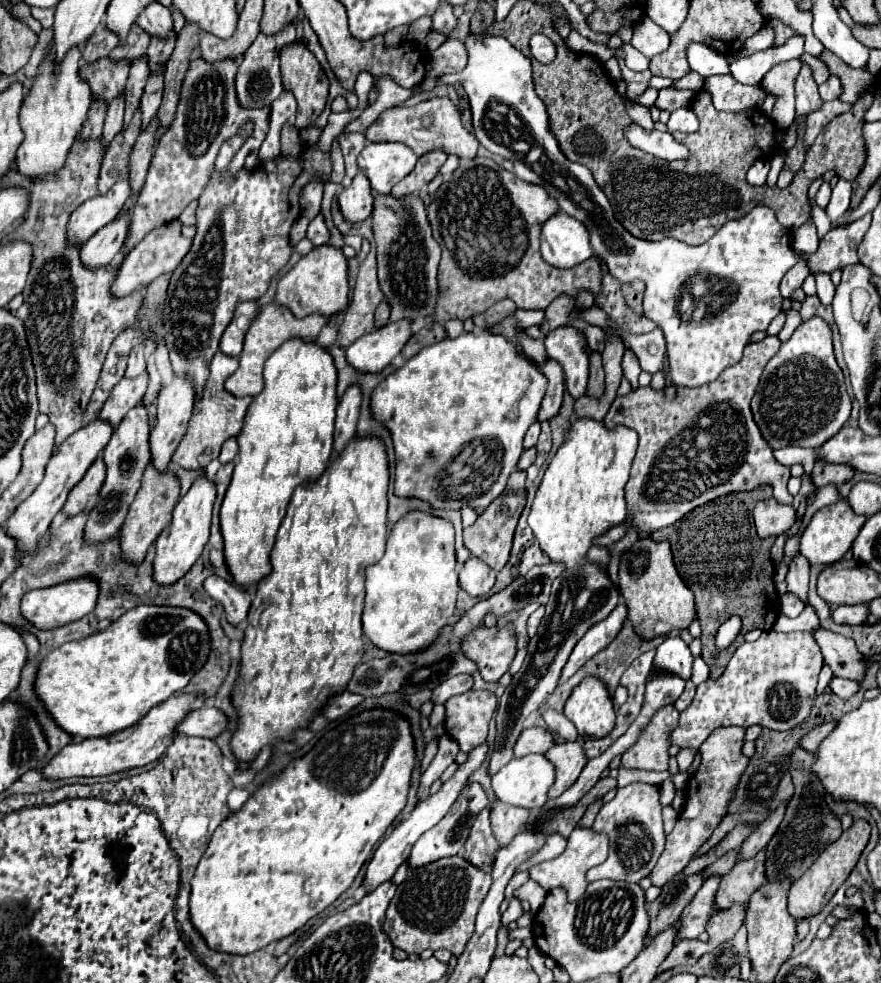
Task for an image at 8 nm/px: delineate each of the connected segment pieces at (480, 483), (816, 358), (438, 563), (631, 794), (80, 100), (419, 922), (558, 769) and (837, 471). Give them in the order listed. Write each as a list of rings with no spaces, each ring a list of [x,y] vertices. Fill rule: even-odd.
[[[485,329],[485,331],[471,331],[471,333],[461,333],[459,337],[451,339],[443,339],[441,343],[435,343],[431,347],[425,347],[423,351],[419,351],[415,357],[411,357],[409,361],[405,361],[405,365],[397,371],[393,371],[391,375],[387,375],[377,387],[375,391],[371,393],[371,411],[377,419],[381,419],[391,435],[393,435],[393,445],[395,445],[395,493],[399,497],[419,497],[419,499],[425,499],[429,501],[433,507],[437,509],[461,509],[465,505],[471,505],[475,509],[485,509],[503,489],[505,489],[505,483],[511,475],[511,471],[515,469],[521,453],[523,453],[523,437],[529,429],[531,423],[537,421],[537,411],[541,407],[541,399],[547,391],[547,377],[543,375],[541,367],[535,365],[523,351],[517,351],[515,343],[511,343],[505,335],[501,333],[495,333],[491,329]],[[471,447],[471,455],[467,457],[467,453],[463,453],[463,449]]]
[[[811,317],[803,321],[795,333],[781,345],[779,353],[775,353],[769,363],[765,365],[765,371],[759,381],[759,389],[753,395],[751,411],[755,417],[757,427],[761,429],[761,435],[771,445],[771,449],[781,449],[787,445],[793,447],[813,447],[819,449],[823,441],[829,441],[849,419],[851,413],[851,399],[845,391],[843,371],[839,369],[835,357],[833,357],[833,345],[831,345],[831,329],[829,325],[819,319]]]
[[[417,509],[405,513],[387,537],[385,555],[365,569],[365,637],[391,653],[413,653],[431,645],[455,611],[459,591],[455,565],[451,521]]]
[[[631,783],[627,787],[617,789],[617,795],[605,803],[593,823],[593,831],[605,833],[609,837],[609,857],[605,863],[587,871],[587,881],[597,879],[619,879],[627,883],[639,883],[647,877],[665,845],[665,831],[661,821],[661,801],[659,789],[647,783]]]
[[[69,49],[63,61],[55,61],[55,53],[47,53],[39,65],[35,85],[25,95],[25,101],[19,111],[19,123],[25,133],[23,143],[17,151],[17,167],[23,175],[39,177],[43,173],[55,173],[61,169],[69,147],[81,131],[81,125],[87,117],[91,105],[91,89],[87,81],[79,75],[81,49]]]
[[[457,855],[433,861],[431,865],[425,865],[423,869],[411,869],[407,873],[407,879],[397,887],[397,893],[387,909],[387,919],[383,929],[389,935],[391,943],[407,951],[409,955],[411,953],[419,955],[423,949],[435,951],[443,947],[459,957],[471,933],[475,931],[475,915],[489,887],[491,887],[491,875],[483,873],[483,869],[475,869],[475,865],[467,863],[463,857],[457,857]]]
[[[557,743],[545,753],[545,757],[555,765],[555,783],[547,793],[549,797],[559,797],[569,789],[587,763],[579,743]]]
[[[815,461],[815,469],[811,473],[811,479],[817,487],[823,487],[827,483],[845,483],[853,479],[853,469],[847,469],[847,465],[823,465],[823,461]]]

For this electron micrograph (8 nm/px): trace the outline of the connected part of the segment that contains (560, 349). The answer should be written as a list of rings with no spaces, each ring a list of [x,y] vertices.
[[[561,325],[547,335],[545,349],[551,359],[563,365],[571,397],[581,397],[587,389],[589,379],[589,355],[585,333],[573,325]]]

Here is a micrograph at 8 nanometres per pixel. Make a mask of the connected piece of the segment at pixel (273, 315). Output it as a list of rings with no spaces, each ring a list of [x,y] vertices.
[[[269,303],[269,305],[263,305],[259,307],[259,313],[255,317],[255,321],[251,323],[251,329],[247,331],[247,337],[245,337],[245,347],[243,347],[243,353],[241,353],[241,361],[239,361],[239,369],[225,381],[225,389],[237,397],[243,397],[243,395],[257,395],[261,389],[263,389],[263,363],[265,359],[289,337],[305,337],[305,339],[313,339],[319,335],[321,327],[323,327],[325,319],[321,315],[307,315],[303,319],[297,319],[293,321],[293,313],[283,307],[283,305],[275,305],[275,303]]]

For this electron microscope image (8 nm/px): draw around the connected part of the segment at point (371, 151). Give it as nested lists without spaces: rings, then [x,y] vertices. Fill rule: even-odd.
[[[367,143],[359,155],[359,169],[367,171],[371,187],[389,193],[397,181],[409,175],[417,163],[417,155],[399,143]]]

